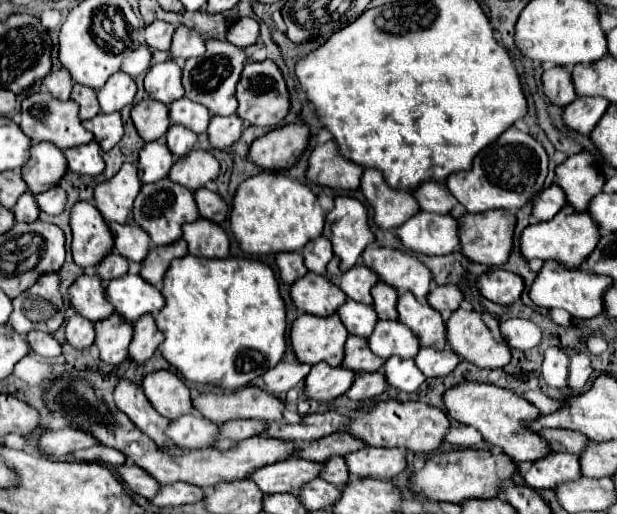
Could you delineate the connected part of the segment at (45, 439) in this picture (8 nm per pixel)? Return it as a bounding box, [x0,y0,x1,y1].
[39,428,99,456]

